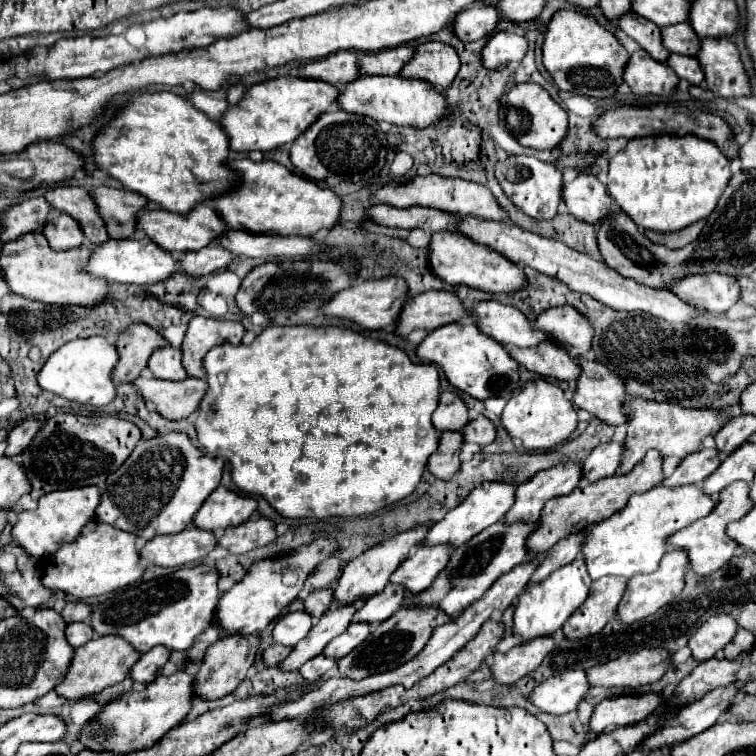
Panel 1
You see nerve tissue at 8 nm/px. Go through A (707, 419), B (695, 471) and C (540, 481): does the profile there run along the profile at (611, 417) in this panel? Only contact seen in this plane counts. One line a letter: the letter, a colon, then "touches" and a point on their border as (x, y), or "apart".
A: touches (623, 410)
B: apart
C: apart

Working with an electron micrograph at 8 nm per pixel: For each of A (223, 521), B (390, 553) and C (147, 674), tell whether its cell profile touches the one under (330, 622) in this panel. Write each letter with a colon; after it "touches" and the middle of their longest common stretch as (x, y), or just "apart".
A: apart
B: touches (345, 606)
C: apart

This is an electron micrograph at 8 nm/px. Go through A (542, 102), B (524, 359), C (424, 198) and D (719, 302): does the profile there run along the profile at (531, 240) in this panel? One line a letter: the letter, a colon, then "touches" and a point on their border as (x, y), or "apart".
A: apart
B: apart
C: touches (478, 217)
D: touches (687, 303)

